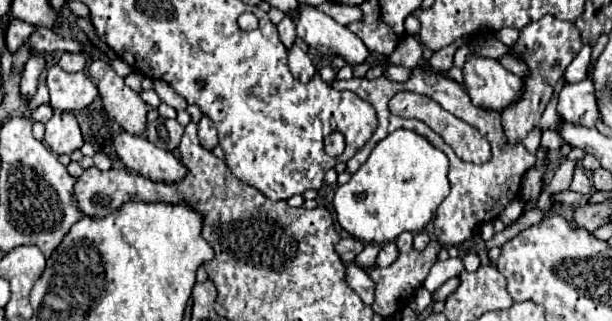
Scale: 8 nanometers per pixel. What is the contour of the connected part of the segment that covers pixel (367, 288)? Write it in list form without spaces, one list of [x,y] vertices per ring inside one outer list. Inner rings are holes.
[[[347,263],[347,285],[351,285],[351,289],[355,289],[355,293],[361,297],[361,301],[365,305],[373,303],[373,289],[375,283],[371,281],[371,277],[357,267],[355,263]]]

